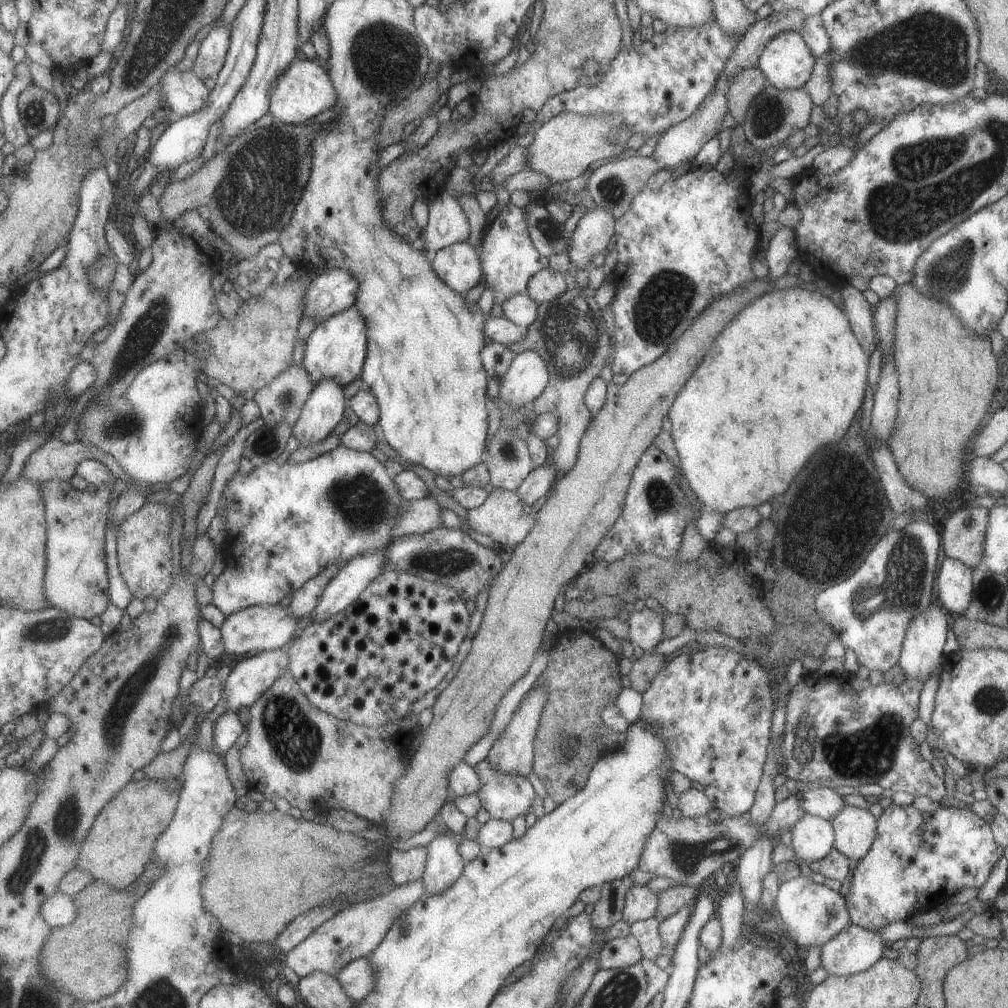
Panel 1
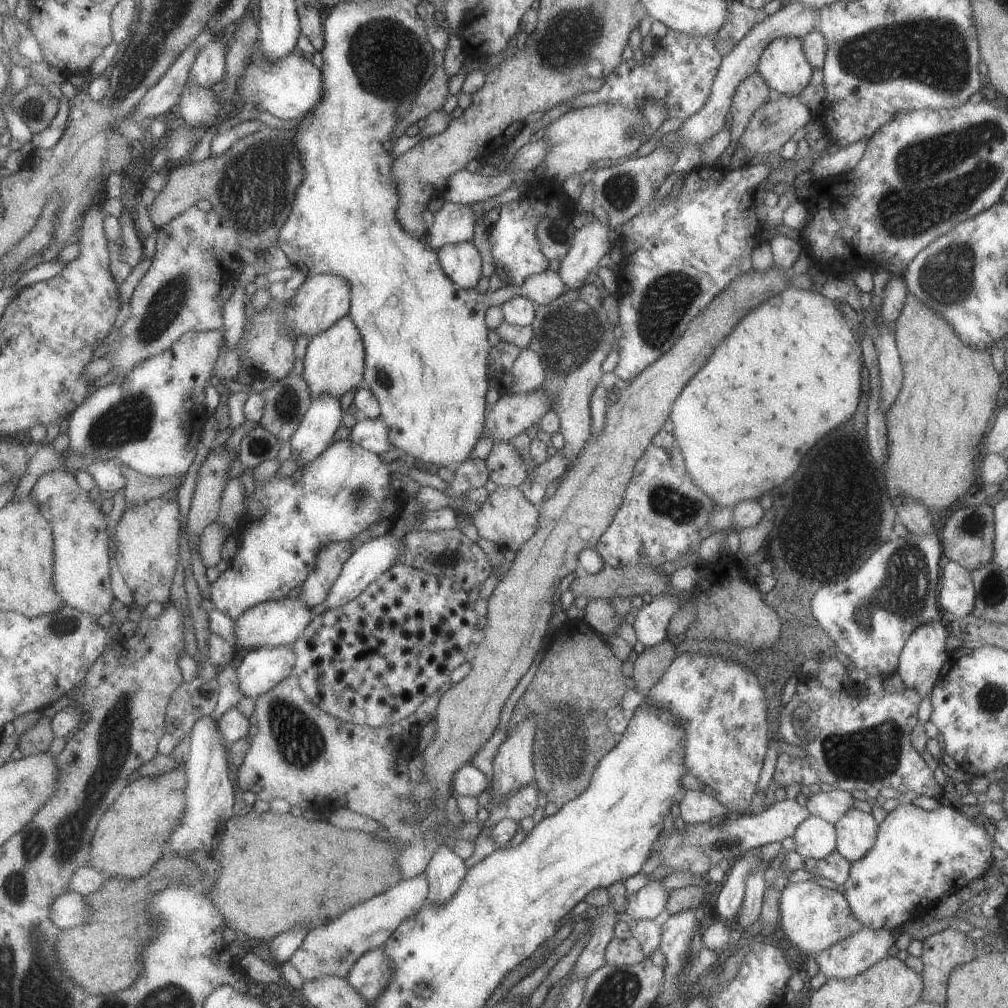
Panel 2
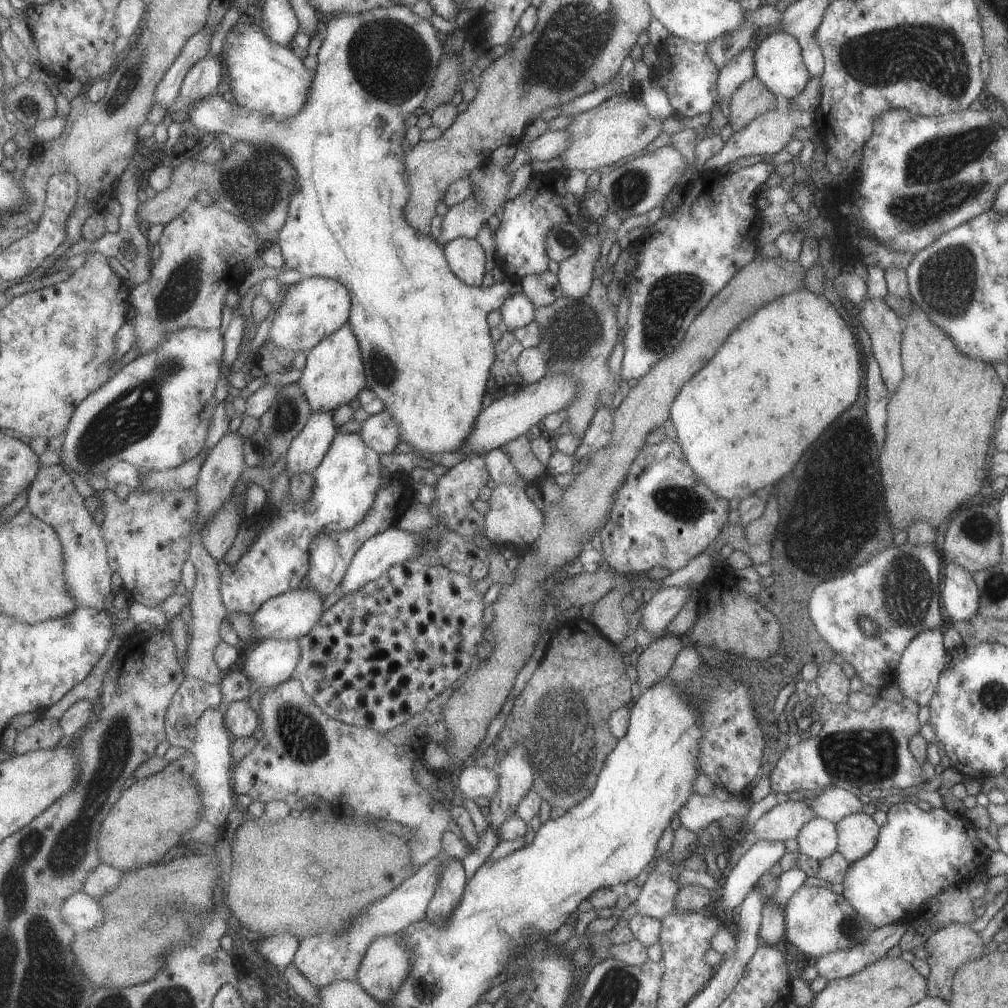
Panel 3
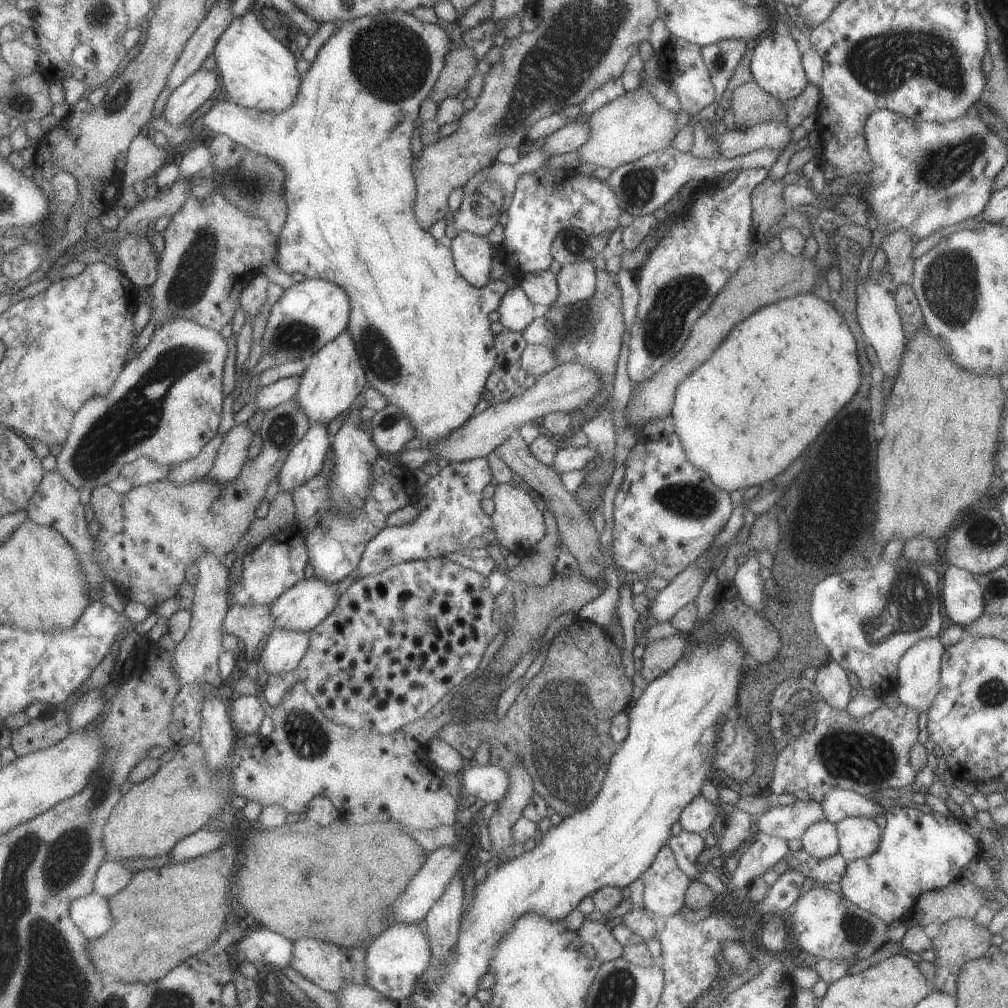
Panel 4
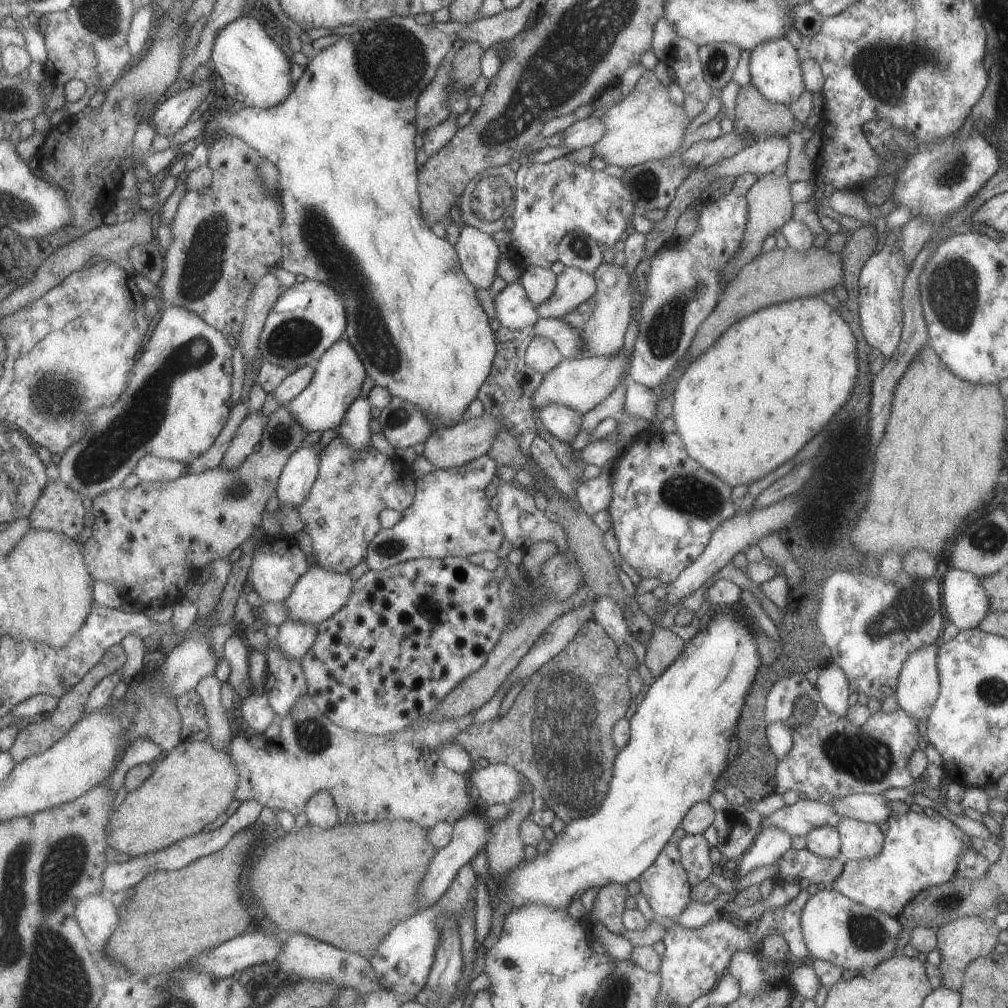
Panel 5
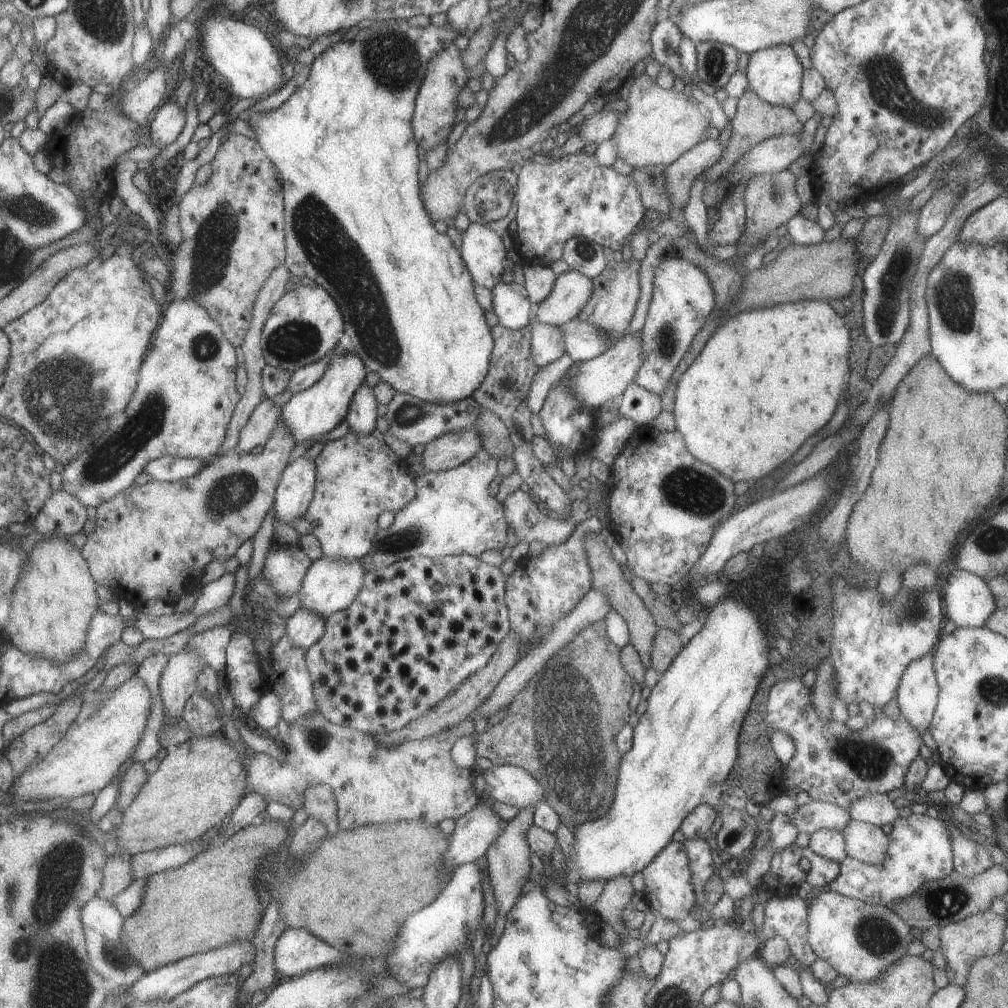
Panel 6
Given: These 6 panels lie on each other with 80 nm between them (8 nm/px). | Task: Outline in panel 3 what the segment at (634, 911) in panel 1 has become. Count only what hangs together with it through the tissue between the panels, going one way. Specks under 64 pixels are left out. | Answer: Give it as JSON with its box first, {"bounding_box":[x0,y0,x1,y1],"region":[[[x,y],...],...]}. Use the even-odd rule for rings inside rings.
{"bounding_box":[633,852,682,920],"region":[[[669,852],[657,856],[658,865],[651,869],[636,901],[633,902],[640,913],[652,919],[661,920],[676,912],[676,892],[682,887],[678,883],[679,870],[667,856]]]}

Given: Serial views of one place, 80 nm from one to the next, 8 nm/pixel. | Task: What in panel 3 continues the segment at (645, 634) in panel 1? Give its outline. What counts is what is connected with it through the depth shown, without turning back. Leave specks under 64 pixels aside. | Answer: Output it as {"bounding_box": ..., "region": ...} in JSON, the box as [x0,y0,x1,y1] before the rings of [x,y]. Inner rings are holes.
{"bounding_box":[639,587,693,635],"region":[[[661,587],[643,604],[639,627],[653,635],[659,635],[666,624],[683,608],[693,587]]]}

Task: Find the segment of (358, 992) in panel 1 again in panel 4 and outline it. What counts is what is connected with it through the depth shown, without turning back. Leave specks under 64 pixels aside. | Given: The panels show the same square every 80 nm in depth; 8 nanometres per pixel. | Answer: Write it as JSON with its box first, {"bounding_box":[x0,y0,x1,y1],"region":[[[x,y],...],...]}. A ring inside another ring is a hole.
{"bounding_box":[365,922,430,1000],"region":[[[393,922],[365,950],[366,984],[391,1000],[408,998],[414,991],[416,978],[429,965],[430,942],[423,922]]]}

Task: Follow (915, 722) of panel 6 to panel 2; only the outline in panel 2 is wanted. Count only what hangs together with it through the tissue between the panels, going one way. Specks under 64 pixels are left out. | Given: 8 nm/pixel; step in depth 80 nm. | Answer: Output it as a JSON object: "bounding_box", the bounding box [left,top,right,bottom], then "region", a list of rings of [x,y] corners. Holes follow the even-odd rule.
{"bounding_box":[897,619,948,700],"region":[[[939,619],[929,621],[924,625],[919,625],[907,638],[898,658],[897,674],[903,684],[903,689],[914,690],[920,700],[928,696],[932,691],[933,685],[943,668],[944,662],[947,662],[948,651],[945,650],[945,637],[948,632],[939,623]]]}

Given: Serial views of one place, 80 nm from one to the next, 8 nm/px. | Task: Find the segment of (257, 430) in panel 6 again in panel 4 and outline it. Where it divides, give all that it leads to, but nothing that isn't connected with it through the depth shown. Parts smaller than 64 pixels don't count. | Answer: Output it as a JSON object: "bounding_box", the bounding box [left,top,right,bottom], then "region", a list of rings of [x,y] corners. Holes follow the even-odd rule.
{"bounding_box":[205,422,254,484],"region":[[[246,422],[231,427],[224,434],[216,459],[205,477],[219,484],[232,481],[248,459],[247,449],[254,434]]]}

